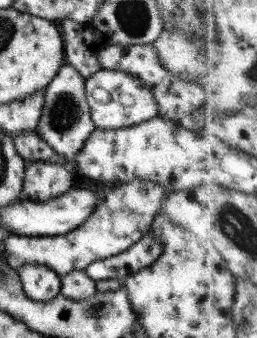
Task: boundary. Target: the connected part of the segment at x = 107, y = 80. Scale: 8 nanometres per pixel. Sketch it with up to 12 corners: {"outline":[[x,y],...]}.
{"outline":[[102,69],[85,79],[97,129],[151,120],[158,104],[136,76]]}

